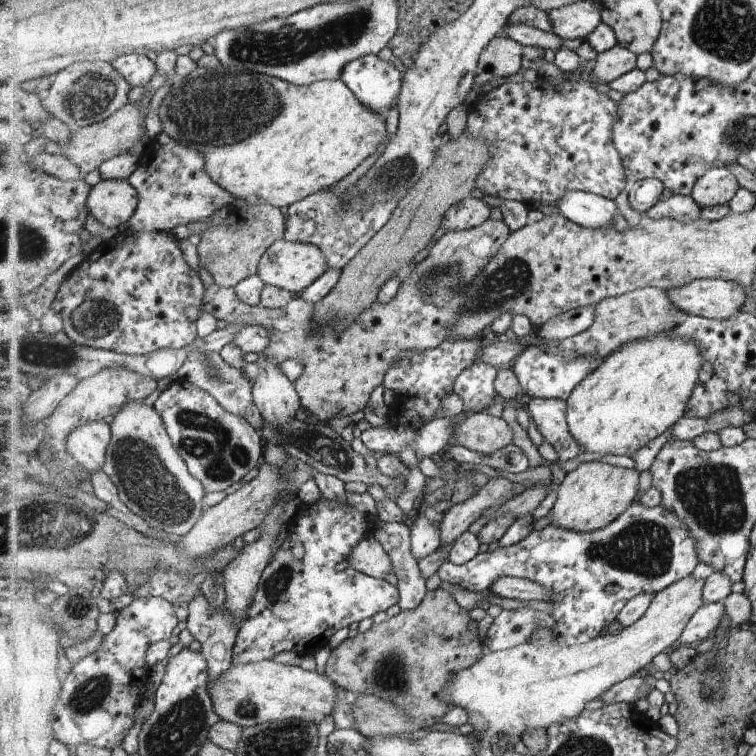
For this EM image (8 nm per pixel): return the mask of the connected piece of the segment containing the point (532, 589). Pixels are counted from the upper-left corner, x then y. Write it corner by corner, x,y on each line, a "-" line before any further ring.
503,576
499,580
495,580
495,584
491,584
491,590
503,598
513,600
523,600
523,602
533,602
533,600
551,601
553,592
545,586
541,586
539,582
533,582
519,576

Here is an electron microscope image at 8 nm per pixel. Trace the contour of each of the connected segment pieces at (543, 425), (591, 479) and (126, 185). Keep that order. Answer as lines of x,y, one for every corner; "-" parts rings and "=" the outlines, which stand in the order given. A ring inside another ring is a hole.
532,398
528,404
528,410
540,434
544,437
544,440
554,447
558,458
563,462
579,458
579,454
583,451
583,448
579,445
579,442
576,442
571,430
569,430
567,407
568,402
563,399
=
589,461
566,473
557,487
552,524
577,532
595,532
609,526
628,510
639,494
639,470
=
102,179
90,190
88,209
104,227
117,228
128,224
139,203
139,192
128,179

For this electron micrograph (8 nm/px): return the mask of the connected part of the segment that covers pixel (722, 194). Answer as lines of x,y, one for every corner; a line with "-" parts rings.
711,167
697,180
691,195
701,207
711,208
730,204
741,186
733,170

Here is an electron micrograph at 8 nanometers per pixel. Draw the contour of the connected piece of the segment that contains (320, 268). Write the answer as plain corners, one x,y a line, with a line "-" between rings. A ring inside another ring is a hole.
287,239
279,240
265,253
260,262
258,275
263,278
265,284
285,288
294,296
300,294
304,288
321,278
328,270
325,252
315,244
305,242
293,242

